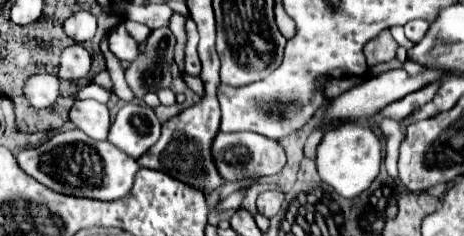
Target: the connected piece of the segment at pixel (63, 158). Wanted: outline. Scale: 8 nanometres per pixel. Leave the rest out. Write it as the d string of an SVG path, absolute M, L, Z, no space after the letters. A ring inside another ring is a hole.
M79 129L55 133L47 143L31 149L23 149L17 155L19 167L47 185L49 189L75 197L91 197L101 201L115 201L125 197L133 187L133 177L139 165L133 157L115 149L109 141L95 141Z

